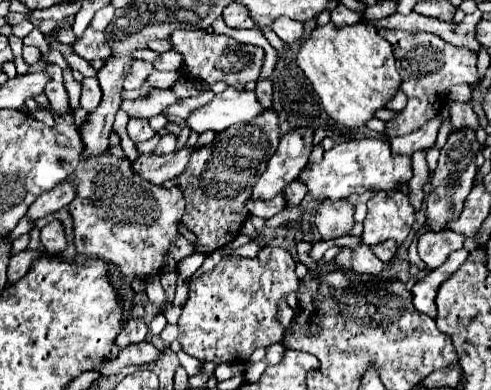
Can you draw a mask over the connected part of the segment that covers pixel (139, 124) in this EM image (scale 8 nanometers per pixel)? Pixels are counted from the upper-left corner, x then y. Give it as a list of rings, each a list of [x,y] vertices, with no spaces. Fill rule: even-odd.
[[[130,118],[126,130],[128,130],[128,136],[130,136],[134,142],[144,142],[144,140],[148,140],[148,138],[154,136],[154,130],[150,128],[147,119]]]

